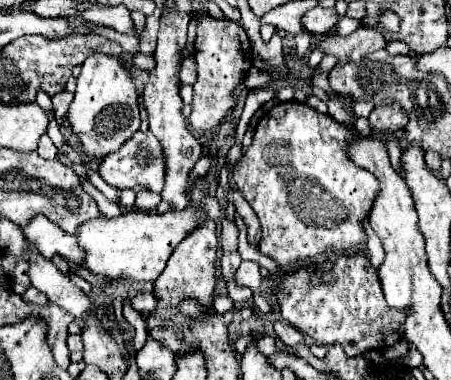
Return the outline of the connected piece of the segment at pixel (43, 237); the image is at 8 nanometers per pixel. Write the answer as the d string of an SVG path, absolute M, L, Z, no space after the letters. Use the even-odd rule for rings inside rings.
M42 214L34 216L28 224L20 226L20 230L26 234L28 242L34 244L36 250L48 260L52 260L54 254L62 254L72 262L82 264L82 250L78 250L74 234L68 234L60 226L54 226L54 222L50 222Z

